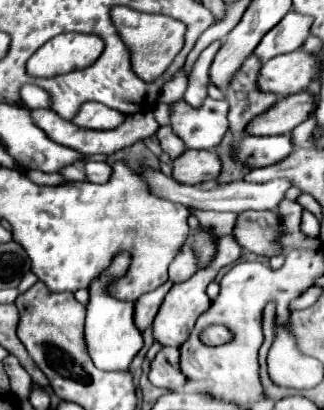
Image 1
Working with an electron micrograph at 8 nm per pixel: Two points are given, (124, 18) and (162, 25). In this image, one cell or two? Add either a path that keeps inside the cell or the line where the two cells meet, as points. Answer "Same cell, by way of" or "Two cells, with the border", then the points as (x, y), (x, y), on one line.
Same cell, by way of (125, 30), (156, 29)

